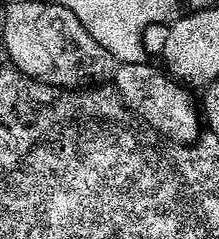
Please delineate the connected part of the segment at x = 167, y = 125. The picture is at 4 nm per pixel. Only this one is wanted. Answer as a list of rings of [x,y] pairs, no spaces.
[[[149,62],[118,63],[112,71],[113,87],[122,103],[131,109],[142,123],[156,129],[172,143],[191,144],[201,134],[201,114],[195,99],[181,82],[167,75],[162,69],[157,70]]]

